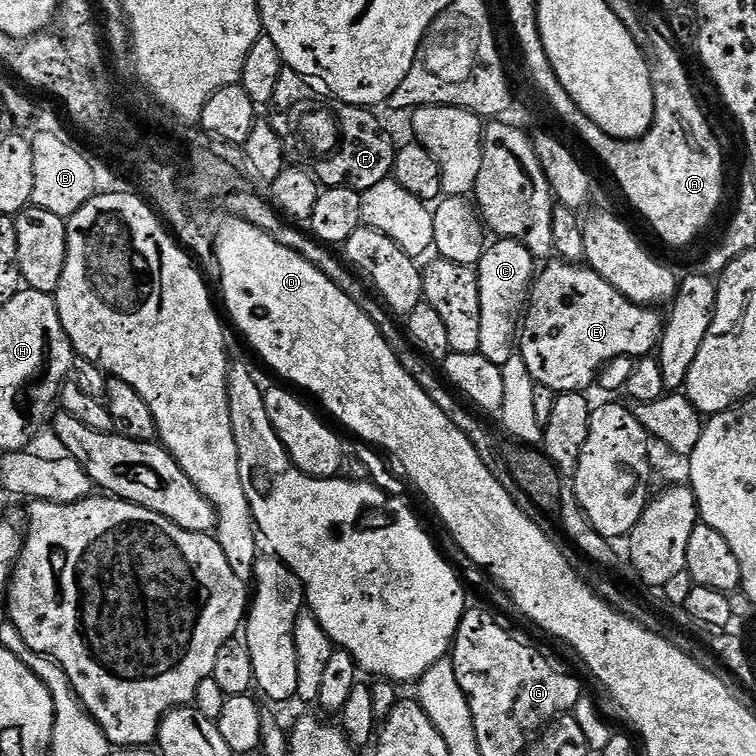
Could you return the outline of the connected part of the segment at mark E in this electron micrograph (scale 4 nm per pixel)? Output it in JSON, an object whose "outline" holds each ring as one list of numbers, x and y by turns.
{"outline":[[552,258,535,273,531,283,518,333,518,355,526,362,526,370,530,370,537,384,550,386,550,390,557,394,587,393,588,387,597,383,600,373,612,359,619,356,643,358,657,351,665,317,656,312,659,311,655,307,626,299,621,292,614,290,614,286,610,286,610,282,583,263]]}

